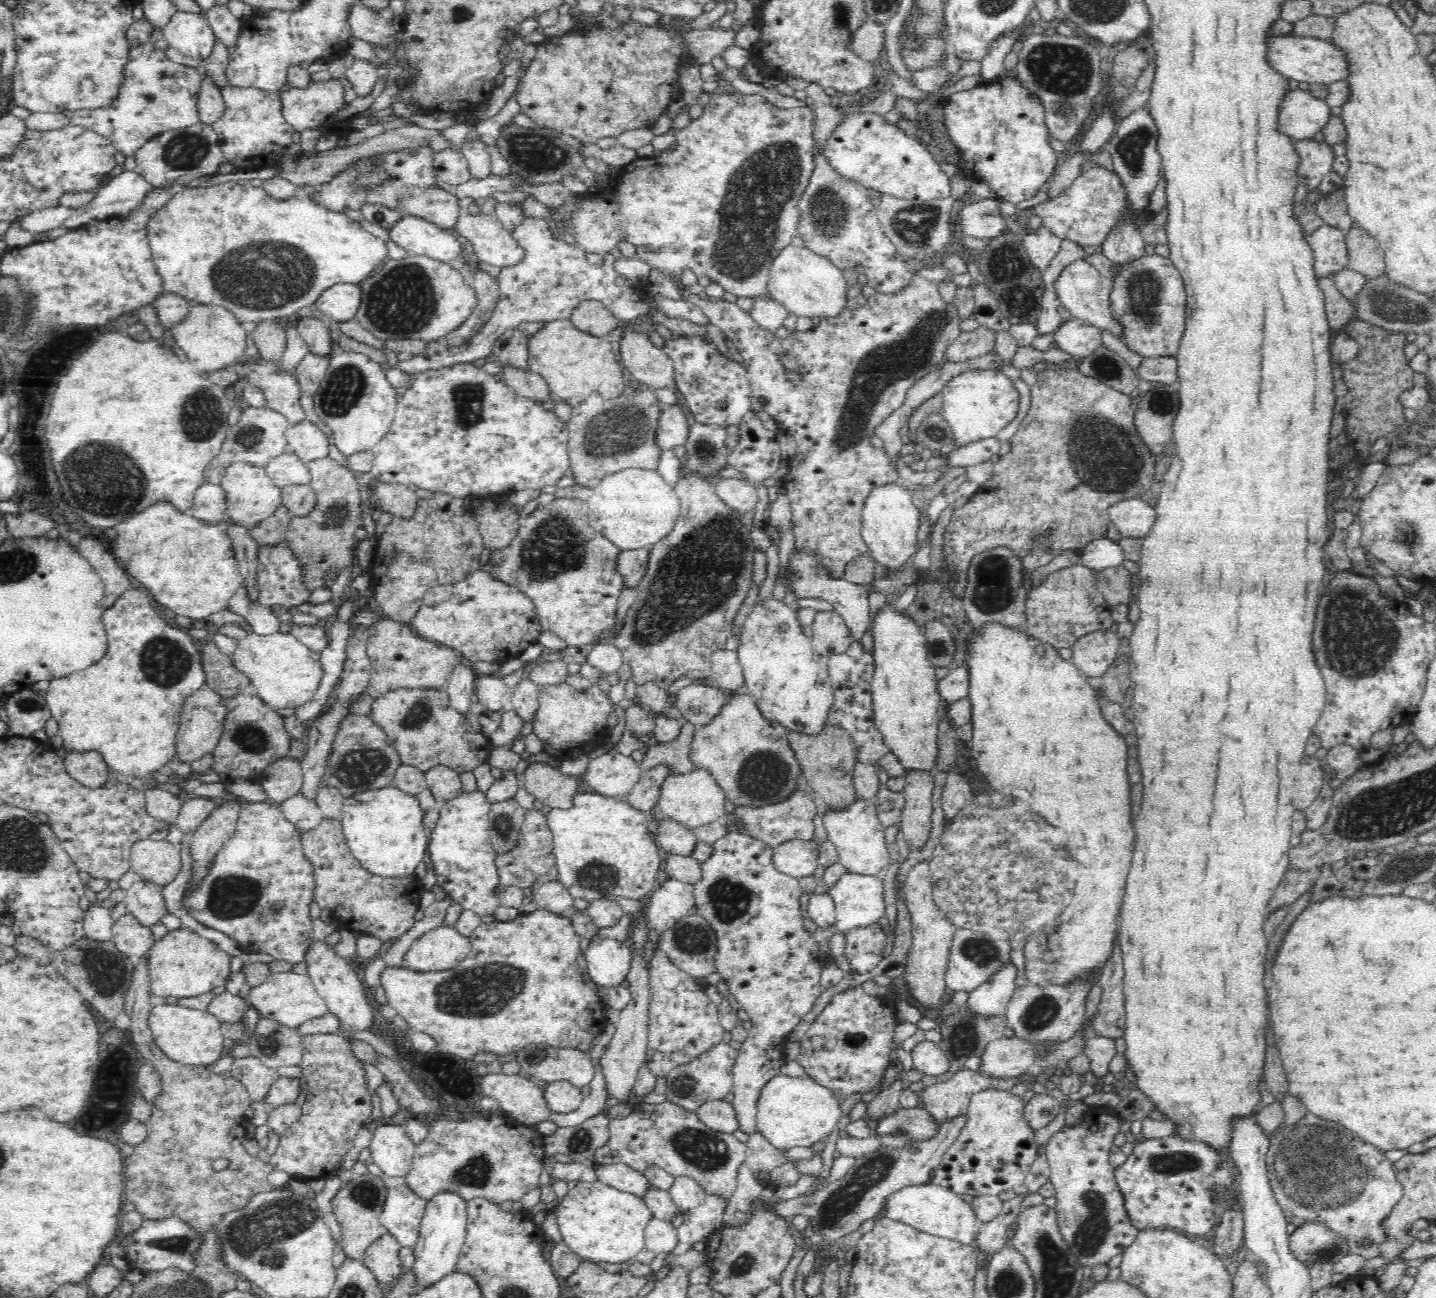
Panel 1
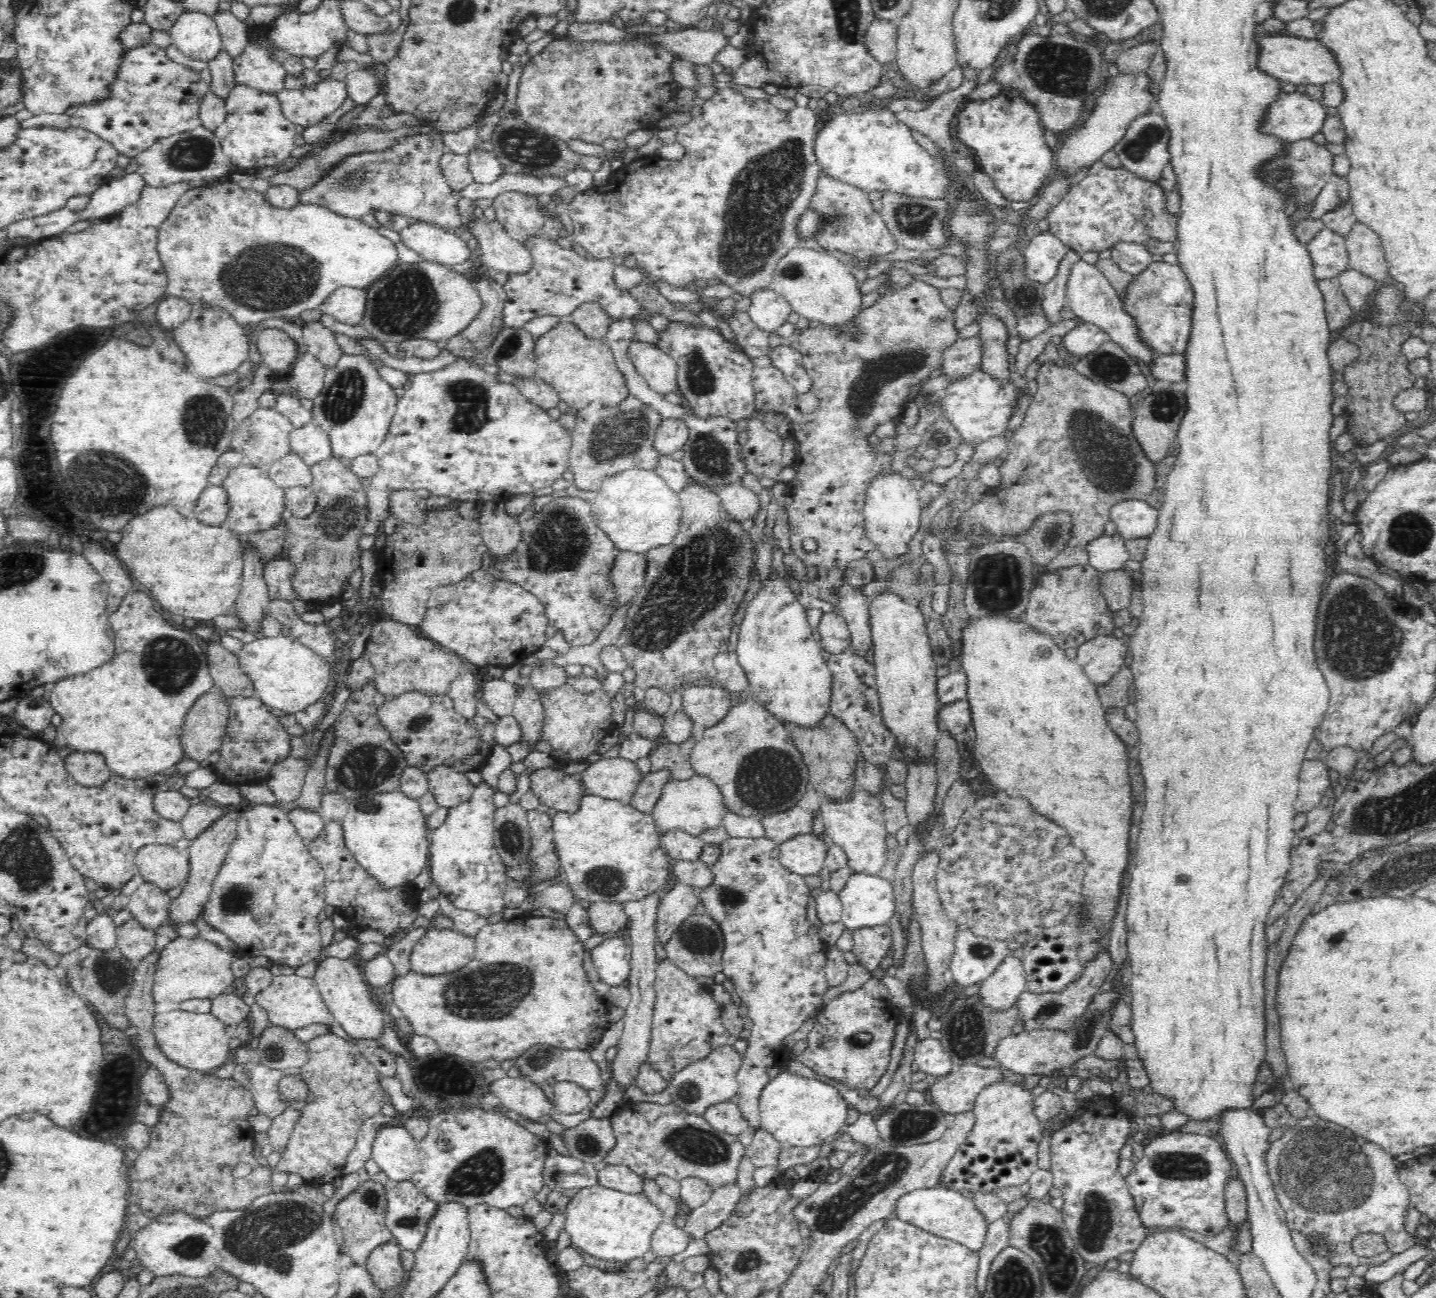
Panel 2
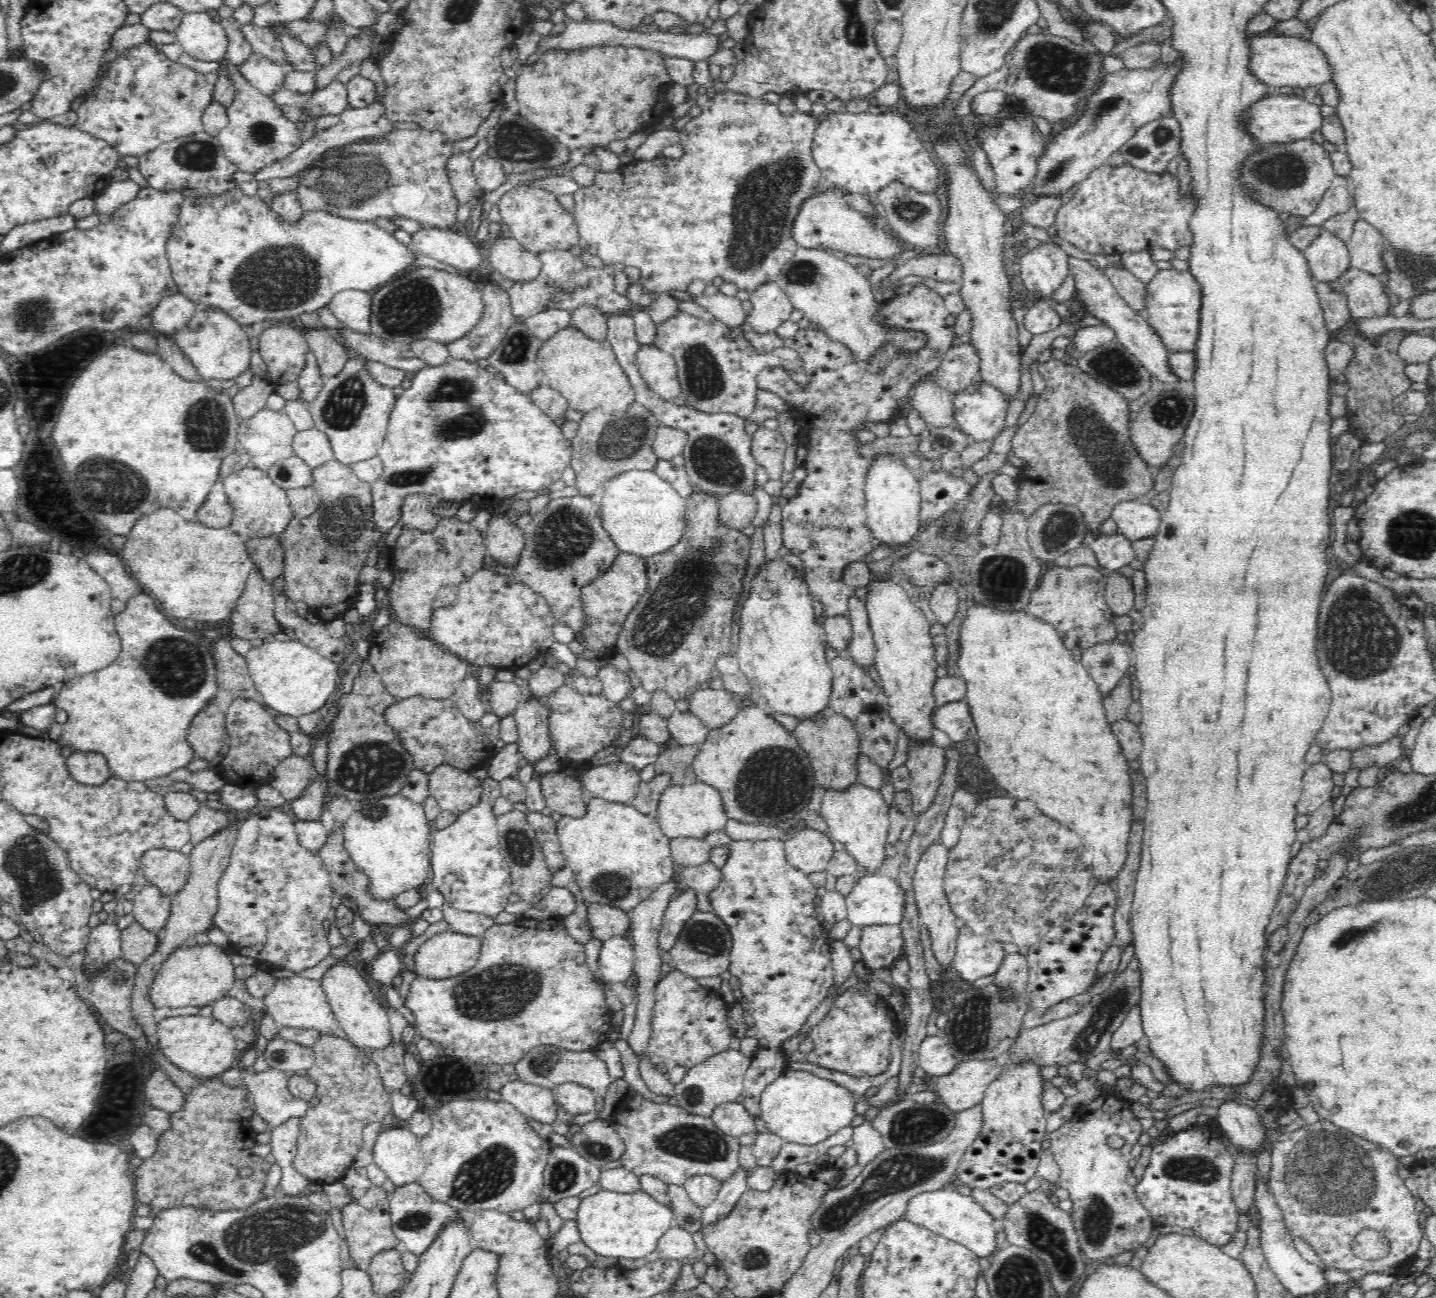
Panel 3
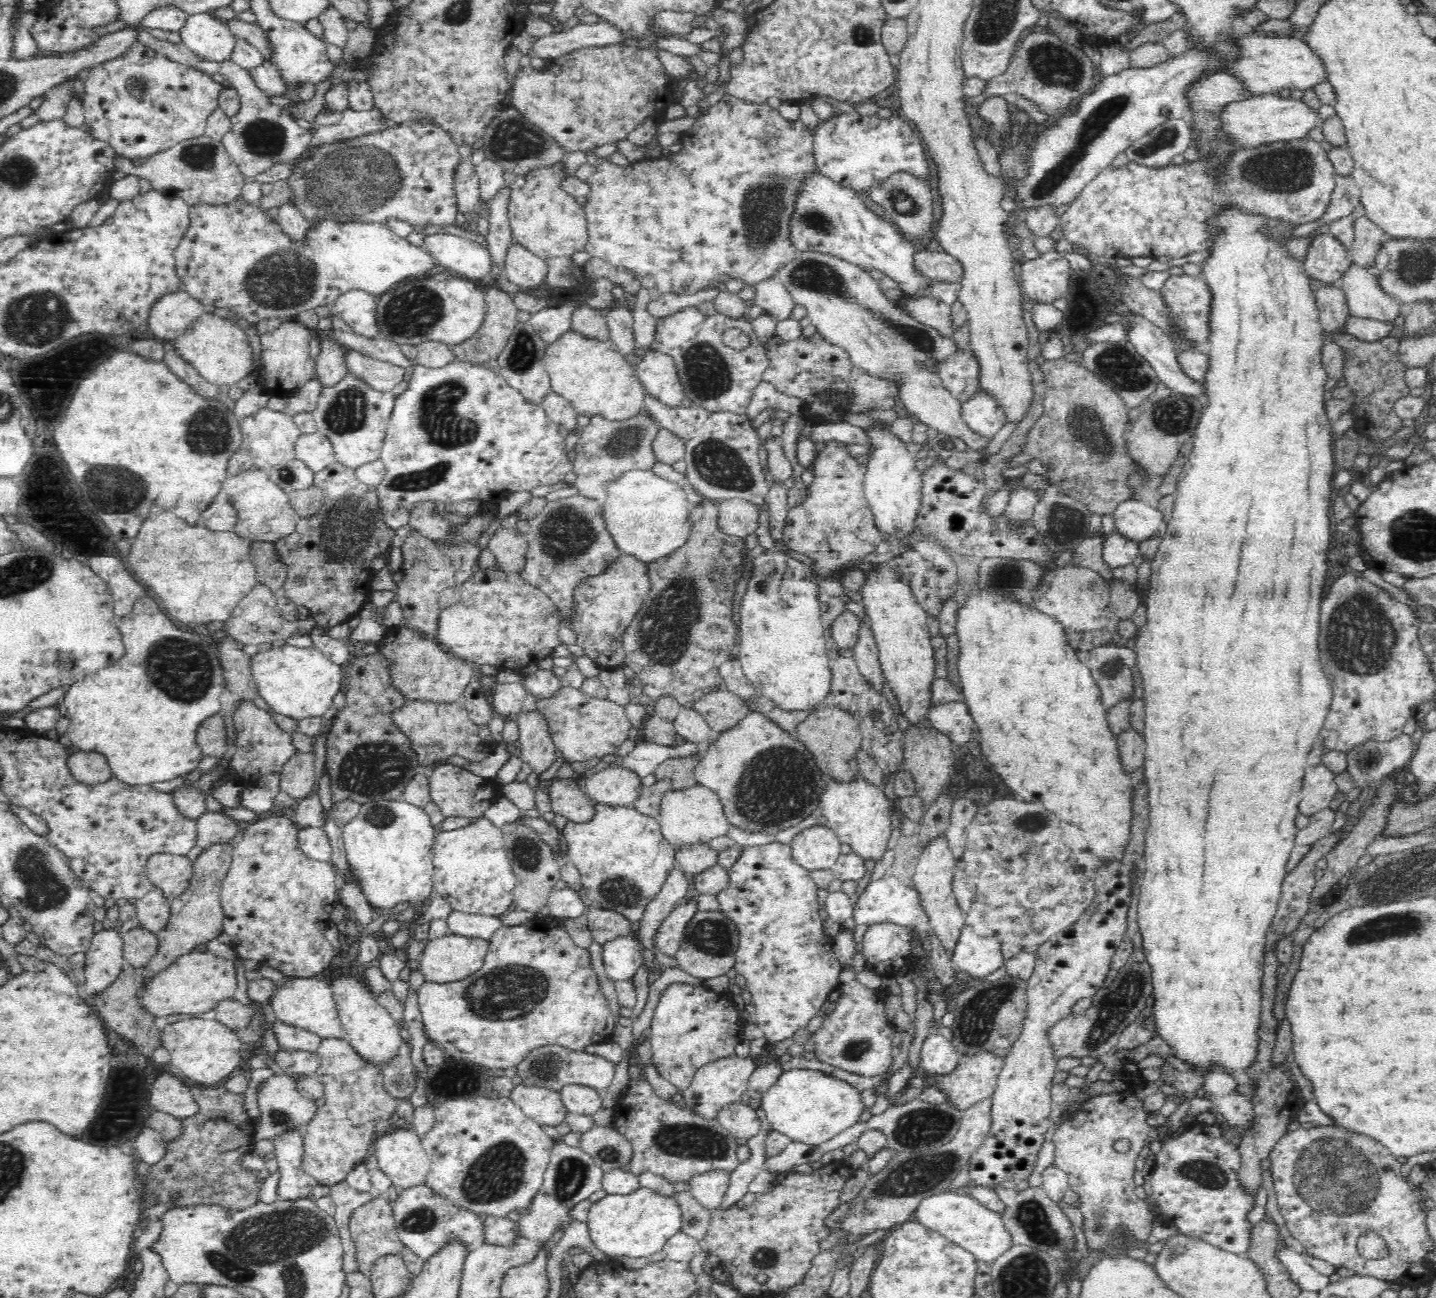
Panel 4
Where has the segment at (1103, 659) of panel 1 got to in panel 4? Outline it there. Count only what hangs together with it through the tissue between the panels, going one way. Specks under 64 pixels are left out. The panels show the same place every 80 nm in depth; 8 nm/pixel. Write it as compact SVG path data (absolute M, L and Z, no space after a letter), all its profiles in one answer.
M1130 644L1124 647L1120 645L1102 645L1088 651L1088 661L1085 666L1091 671L1101 691L1101 702L1112 708L1123 700L1129 700L1134 692L1132 670L1136 664L1136 653Z

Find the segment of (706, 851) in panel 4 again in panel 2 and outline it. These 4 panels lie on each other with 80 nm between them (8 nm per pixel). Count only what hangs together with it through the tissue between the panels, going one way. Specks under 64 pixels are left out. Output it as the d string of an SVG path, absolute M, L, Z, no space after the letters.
M682 828L660 832L661 848L673 859L698 859L705 841L700 835L690 834Z

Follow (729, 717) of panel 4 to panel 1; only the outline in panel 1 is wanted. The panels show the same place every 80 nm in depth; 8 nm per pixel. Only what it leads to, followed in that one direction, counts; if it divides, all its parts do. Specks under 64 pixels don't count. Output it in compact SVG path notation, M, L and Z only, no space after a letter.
M687 681L684 688L676 692L674 706L680 714L691 725L704 725L724 706L727 692L725 690L702 686L702 684L691 684Z

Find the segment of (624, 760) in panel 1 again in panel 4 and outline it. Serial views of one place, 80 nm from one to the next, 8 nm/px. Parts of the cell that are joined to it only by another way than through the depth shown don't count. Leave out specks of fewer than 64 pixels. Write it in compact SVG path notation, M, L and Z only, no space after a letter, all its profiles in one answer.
M622 764L594 772L584 778L584 791L601 804L632 807L641 787L638 773Z

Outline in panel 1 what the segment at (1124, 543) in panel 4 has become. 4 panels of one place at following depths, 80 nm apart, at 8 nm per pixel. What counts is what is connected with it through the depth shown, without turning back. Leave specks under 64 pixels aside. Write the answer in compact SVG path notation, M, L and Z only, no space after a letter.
M1105 536L1092 540L1083 548L1080 563L1097 572L1109 566L1118 566L1124 559L1121 546Z

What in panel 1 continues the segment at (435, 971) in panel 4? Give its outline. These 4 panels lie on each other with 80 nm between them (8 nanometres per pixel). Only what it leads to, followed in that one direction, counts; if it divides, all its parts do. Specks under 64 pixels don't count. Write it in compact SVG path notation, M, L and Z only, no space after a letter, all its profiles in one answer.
M437 926L426 930L420 938L410 945L405 953L404 966L416 971L438 971L440 969L454 968L471 951L469 937L462 936L455 927Z

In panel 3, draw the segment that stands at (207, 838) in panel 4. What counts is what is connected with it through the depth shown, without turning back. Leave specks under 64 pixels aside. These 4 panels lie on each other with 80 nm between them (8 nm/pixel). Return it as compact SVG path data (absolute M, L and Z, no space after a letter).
M201 806L187 820L189 842L196 844L229 823L231 817L222 810Z

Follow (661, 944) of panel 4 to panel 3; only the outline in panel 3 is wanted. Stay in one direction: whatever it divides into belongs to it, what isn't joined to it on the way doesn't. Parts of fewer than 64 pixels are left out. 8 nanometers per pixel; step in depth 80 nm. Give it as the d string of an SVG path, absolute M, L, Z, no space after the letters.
M686 888L670 897L660 923L660 950L668 952L676 944L678 932L696 912L696 903L696 892L693 888Z

